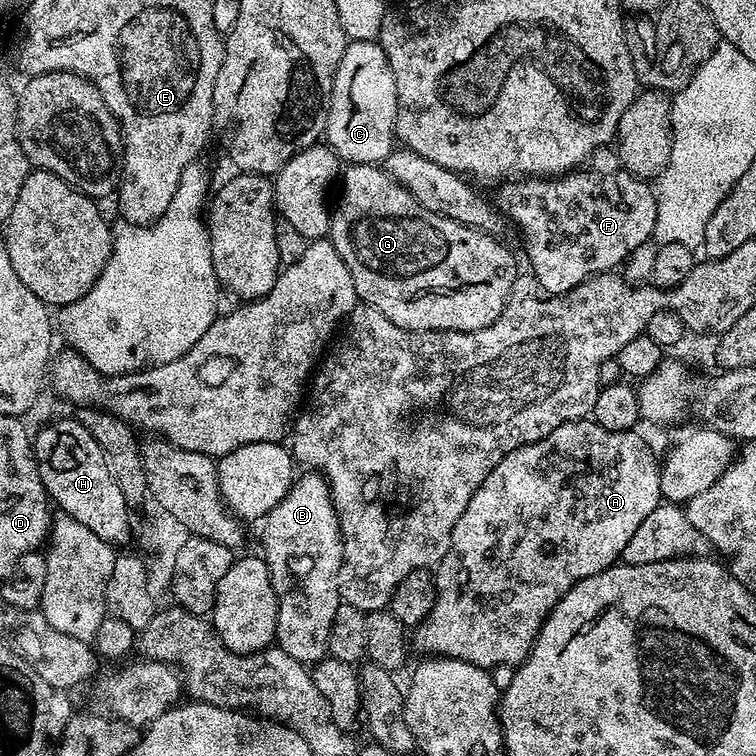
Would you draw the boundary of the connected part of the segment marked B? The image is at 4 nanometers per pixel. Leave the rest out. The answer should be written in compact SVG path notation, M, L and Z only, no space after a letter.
M316 470L305 473L297 475L286 498L264 517L262 558L268 563L273 584L282 586L276 623L278 646L299 664L315 666L328 656L330 626L342 602L340 567L344 561L344 539L340 537L340 518L332 505L327 480Z

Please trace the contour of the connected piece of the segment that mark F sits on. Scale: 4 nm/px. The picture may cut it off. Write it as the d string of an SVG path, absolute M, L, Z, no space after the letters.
M611 147L599 148L586 166L562 176L520 178L513 184L502 212L520 227L528 264L547 295L560 296L583 280L619 269L631 252L652 239L656 221L653 185L628 172Z

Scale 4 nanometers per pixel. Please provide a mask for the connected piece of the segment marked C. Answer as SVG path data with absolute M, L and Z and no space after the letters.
M353 40L346 46L334 74L326 143L348 164L380 164L397 140L396 87L390 62L376 40Z

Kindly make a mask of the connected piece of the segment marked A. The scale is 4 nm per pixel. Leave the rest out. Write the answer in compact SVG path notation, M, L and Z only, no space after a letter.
M591 418L568 420L554 430L550 430L550 434L534 441L533 444L524 444L518 450L506 454L506 458L502 458L502 462L498 462L498 466L494 466L494 470L490 470L490 474L486 474L482 486L478 486L474 498L470 498L470 506L466 506L466 510L462 510L462 518L458 518L452 531L450 550L442 557L440 563L435 565L436 604L432 608L432 613L414 629L415 651L416 648L420 652L428 651L424 653L427 653L429 657L449 656L451 660L461 660L478 668L489 670L498 666L523 664L532 653L532 647L538 638L540 628L546 622L546 618L552 614L554 606L559 600L578 582L617 563L638 526L662 503L660 495L661 461L658 458L656 460L651 446L637 432L631 430L611 433L610 430L604 430Z

